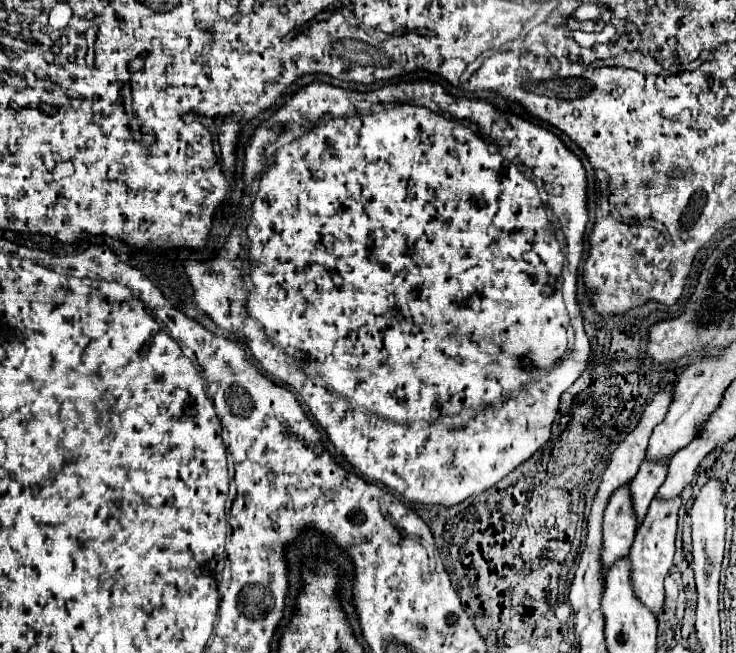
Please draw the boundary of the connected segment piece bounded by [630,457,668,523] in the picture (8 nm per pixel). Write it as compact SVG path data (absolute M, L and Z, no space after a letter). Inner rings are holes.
M646 457L644 463L640 465L640 471L632 479L630 491L632 491L638 523L642 523L650 501L654 499L654 495L658 493L658 487L666 479L666 473L668 473L668 461L652 461L650 457Z

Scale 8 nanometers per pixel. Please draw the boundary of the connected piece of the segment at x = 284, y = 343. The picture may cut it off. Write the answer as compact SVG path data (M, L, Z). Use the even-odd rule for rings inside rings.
M400 81L400 83L394 83L394 85L392 85L392 83L390 83L390 85L384 85L384 87L378 87L378 89L374 89L374 91L368 91L368 93L358 93L358 91L344 91L344 89L340 89L340 87L332 87L332 85L326 85L326 83L310 83L310 85L306 85L306 87L302 87L302 89L300 89L300 91L298 91L298 93L296 93L296 95L294 95L294 97L292 97L292 99L290 99L290 101L288 101L288 103L286 103L286 105L284 105L284 107L280 107L280 109L278 109L278 111L276 111L276 113L274 113L274 115L272 115L272 117L270 117L270 119L268 119L268 121L266 121L266 123L262 123L262 125L260 125L260 127L258 127L258 129L256 129L256 131L254 131L254 135L252 135L252 139L250 139L250 143L248 143L248 147L246 147L246 159L244 159L244 179L246 179L246 185L248 185L248 189L256 189L256 185L252 185L252 183L250 183L250 179L252 179L252 181L256 181L256 179L258 179L258 177L260 177L260 191L258 191L258 195L256 195L256 201L254 201L254 205L252 205L252 219L250 219L250 225L248 225L248 229L246 229L246 231L244 231L244 227L236 227L236 229L234 229L234 231L232 231L232 235L230 235L230 237L228 237L228 241L226 241L226 245L224 245L224 249L222 249L222 253L218 253L218 255L222 255L222 259L220 259L220 261L224 261L224 263L208 263L208 261L188 261L188 263L190 263L190 265L188 265L188 267L190 267L190 269L186 269L186 275L188 275L188 279L190 279L190 283L192 283L192 287L194 287L194 301L196 301L196 305L198 305L198 307L200 307L200 309L202 309L202 311L204 311L204 313L206 313L206 315L208 315L208 317L210 317L210 319L212 319L212 321L214 321L214 323L216 323L216 325L218 325L218 327L220 327L220 329L226 329L226 331L230 331L230 333L238 333L238 337L242 337L242 339L244 339L244 337L246 337L246 343L248 343L248 349L250 349L250 351L252 351L252 353L254 353L254 357L256 357L256 359L258 359L258 363L260 363L260 365L262 365L262 369L264 369L264 371L266 371L266 373L268 373L268 375L270 375L270 377L274 377L274 379L278 379L278 381L284 381L284 383L288 383L288 385L290 385L290 387L292 387L292 389L294 389L294 391L298 391L298 393L300 393L300 397L302 397L302 399L304 399L304 401L306 401L306 405L308 405L308 407L310 407L310 413L312 413L312 415L314 415L314 417L316 417L316 421L318 421L318 423L320 423L320 427L322 427L322 429L324 429L324 431L326 431L326 433L328 433L328 437L330 437L330 441L332 441L332 443L334 443L334 447L336 447L336 449L338 449L338 453L342 453L342 455L344 455L344 457L346 457L346 459L348 459L348 461L350 461L350 463L352 463L352 465L354 465L354 467L356 467L356 469L358 469L358 471L360 471L360 473L362 473L362 475L364 475L364 477L368 477L368 479L372 479L372 481L380 481L380 483L384 483L384 485L386 485L386 487L388 487L388 489L390 489L390 491L396 491L396 493L400 493L400 495L402 495L402 497L406 497L406 499L410 499L410 501L418 501L418 503L432 503L432 505L444 505L444 507L450 507L450 505L458 505L458 503L462 503L462 501L464 501L464 499L466 499L466 497L470 497L470 495L474 495L474 493L482 493L482 491L486 491L486 489L488 489L488 487L492 487L492 485L496 485L496 483L498 483L498 481L500 481L500 479L502 479L502 477L506 477L506 475L508 475L508 473L512 473L512 471L514 471L514 469L516 469L516 467L518 467L518 465L522 465L522 463L524 463L524 461L526 461L526 459L528 459L528 457L530 457L530 455L534 455L534 453L536 453L536 451L538 451L538 449L540 449L540 447L542 447L542 445L546 445L546 443L548 443L548 444L547 444L547 445L550 445L550 443L552 443L552 439L554 439L554 435L553 435L553 433L552 433L552 428L551 428L551 438L550 438L550 427L552 427L552 425L553 425L553 424L558 424L558 423L556 423L556 420L557 420L557 421L558 421L558 409L560 409L560 399L562 399L562 397L564 397L564 393L566 393L566 391L568 391L568 387L570 387L570 385L572 385L572 383L576 383L576 381L578 381L578 377L580 377L580 373L584 373L584 371L586 371L586 367L588 367L588 366L587 366L587 365L588 365L588 361L589 361L589 357L590 357L590 343L588 343L588 337L586 337L586 333L584 333L584 329L582 329L582 315L580 315L580 309L578 309L578 303L576 303L576 271L578 271L578 263L580 263L580 259L582 259L582 253L584 253L584 247L582 247L582 237L584 237L584 229L586 229L586 223L588 223L588 211L586 211L586 173L584 173L584 167L582 167L582 163L580 163L580 159L578 159L578 157L576 157L576 155L574 155L574 153L572 153L572 151L568 151L568 149L566 149L566 145L564 145L564 143L562 143L562 141L560 141L560 139L558 139L558 137L556 137L556 135L554 135L554 133L550 133L550 131L546 131L546 129L542 129L542 127L540 127L540 125L534 125L534 123L530 123L530 121L526 121L526 119L522 119L522 117L518 117L518 115L512 115L512 113L506 113L506 115L504 115L504 113L502 113L502 111L498 111L498 109L496 109L496 107L492 107L492 105L490 105L490 103L486 103L486 101L478 101L478 99L456 99L456 97L450 97L450 95L448 95L448 93L446 93L446 91L444 91L444 89L442 89L442 87L440 87L440 85L438 85L438 83L432 83L432 81L414 81L414 83L408 83L408 81ZM420 99L430 99L430 101L432 101L432 103L436 103L436 107L438 107L438 109L440 109L440 111L442 111L442 113L446 113L446 115L450 115L450 117L452 117L452 119L446 119L446 117L444 117L444 115L436 115L436 113L430 113L430 109L426 109L426 107L414 107L414 103L418 103L418 101L420 101ZM372 103L408 103L408 105L396 105L396 107L392 107L392 109L384 109L384 111L380 111L380 113L372 113L372 115L366 115L366 117L358 117L358 115L362 115L362 113L364 113L364 111L368 111L368 109L370 109L370 105L372 105ZM346 111L350 111L350 113L358 113L358 115L352 115L352 117L344 117L344 115L346 115ZM464 119L466 119L466 121L470 121L470 123L474 123L474 125L476 125L476 127L478 127L478 131L480 131L480 133L482 133L482 137L484 137L484 139L486 139L486 141L488 141L488 143L486 143L486 141L484 141L484 139L482 139L482 137L480 137L480 135L476 135L476 133L474 133L474 131L470 131L470 129L468 129L468 127L464 127L464 125L462 125L462 121L464 121ZM290 123L298 123L298 125L302 125L302 129L304 129L304 131L308 131L308 133L306 133L306 135L302 135L302 137L300 137L300 139L298 139L298 141L292 141L292 143L288 143L288 145L284 145L284 147L282 147L282 149L278 149L278 151L276 151L276 153L274 153L274 155L272 155L272 159L270 159L270 163L268 163L268 169L266 169L266 171L264 171L264 173L262 173L262 165L260 165L260 155L262 155L262 153L264 153L264 151L266 151L266 149L268 149L268 147L270 147L270 145L274 145L274 143L276 143L276 139L278 139L278 135L282 135L282 133L284 133L284 131L286 131L286 129L288 129L288 127L290 127ZM520 167L526 167L526 169L530 169L530 171L532 171L532 175L534 175L534 177L536 177L536 179L540 179L540 181L542 181L542 183L544 183L544 189L546 189L546 193L548 193L548 201L546 201L546 207L548 207L548 211L550 211L550 213L552 213L552 217L554 217L554 219L556 219L556 221L558 221L558 223L560 223L560 227L562 227L562 231L564 231L564 243L566 243L566 263L564 263L564 251L562 251L562 245L560 245L560 243L558 243L558 239L556 239L556 233L554 233L554 227L552 227L552 223L550 223L550 221L548 221L548 215L546 215L546 211L544 211L544 205L542 205L542 199L540 199L540 195L538 195L538 187L536 187L536 183L534 183L534 181L532 181L532 179L530 179L530 177L528 177L528 175L526 175L526 173L522 173L522 171L520 171ZM568 313L570 313L570 317L572 317L572 321L570 321L570 329L572 329L572 341L570 341L570 347L569 347L569 343L568 343L568 338L567 338L567 329L568 329ZM256 319L258 319L258 321L260 321L260 323L262 323L262 325L264 325L264 331L266 331L266 335L268 335L268 337L270 337L270 339L272 339L272 341L274 341L274 343L278 343L278 345L280 345L280 347L282 347L282 349L284 349L284 351L286 351L286 353L284 353L284 351L280 351L280 349L278 349L278 347L262 347L262 345L264 345L264 333L262 333L262 327L260 327L260 323L258 323L258 321L256 321ZM314 379L320 379L320 381L324 381L324 383L328 383L328 385L330 385L330 387L332 387L332 389L334 389L334 391L336 391L336 393L340 393L340 395L342 395L342 397L346 397L346 399L348 399L348 400L346 400L346 399L344 399L344 398L342 398L342 397L336 397L336 393L332 393L332 389L330 389L330 387L328 387L328 385L324 385L324 383L320 383L320 381L314 381Z

